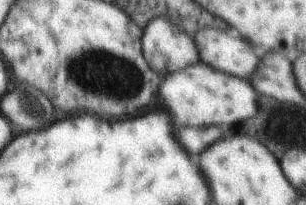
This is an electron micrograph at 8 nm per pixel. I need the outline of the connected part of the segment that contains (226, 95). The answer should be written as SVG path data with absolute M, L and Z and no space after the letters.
M204 62L165 75L159 89L160 99L170 111L174 123L196 127L220 127L251 118L258 111L261 96L247 78L214 69L212 66L206 67Z

